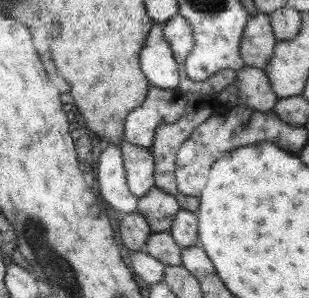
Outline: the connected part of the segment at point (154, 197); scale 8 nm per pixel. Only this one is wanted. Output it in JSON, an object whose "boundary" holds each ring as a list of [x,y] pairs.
{"boundary":[[[157,186],[138,199],[138,212],[149,220],[155,233],[167,232],[173,228],[174,218],[181,209],[181,204],[174,195],[159,190]]]}

